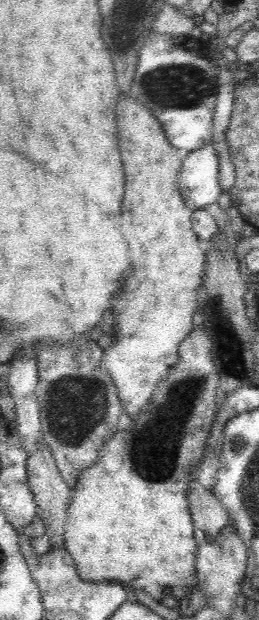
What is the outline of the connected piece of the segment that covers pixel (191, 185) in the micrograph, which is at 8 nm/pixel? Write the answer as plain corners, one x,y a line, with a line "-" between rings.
213,142
184,154
179,173
179,193
186,206
209,209
223,193
219,182
220,160

